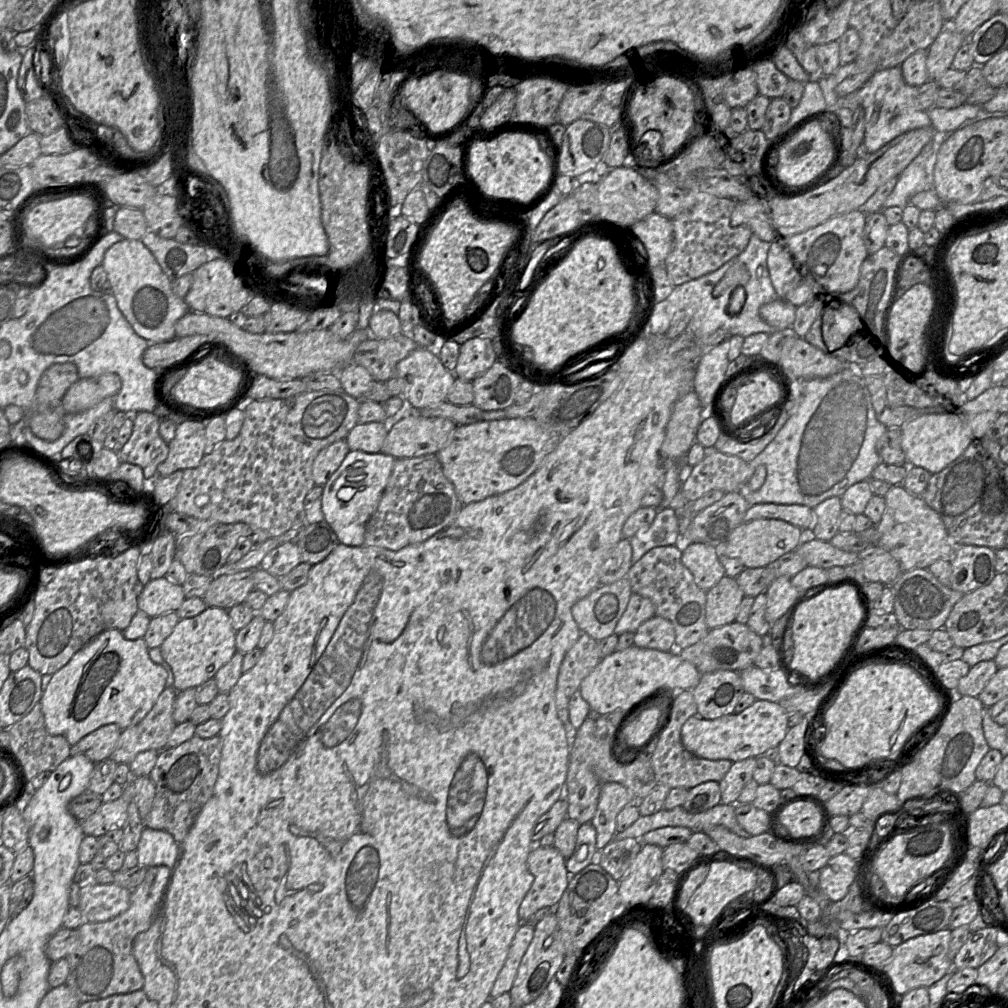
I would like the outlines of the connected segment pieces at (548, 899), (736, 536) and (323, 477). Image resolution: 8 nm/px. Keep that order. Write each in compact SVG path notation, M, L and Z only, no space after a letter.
M535 845L529 853L527 866L534 880L519 906L518 915L521 920L529 919L532 914L541 908L556 906L566 890L571 876L566 868L566 859L554 846Z
M756 519L743 522L732 531L727 540L715 547L719 555L738 559L745 568L761 568L800 545L801 529L775 519Z
M339 440L318 453L312 466L312 476L316 486L323 487L326 484L349 451L346 441Z

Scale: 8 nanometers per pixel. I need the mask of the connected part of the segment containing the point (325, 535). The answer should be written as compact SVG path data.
M325 520L307 524L296 542L301 561L312 566L324 560L338 543L335 532Z

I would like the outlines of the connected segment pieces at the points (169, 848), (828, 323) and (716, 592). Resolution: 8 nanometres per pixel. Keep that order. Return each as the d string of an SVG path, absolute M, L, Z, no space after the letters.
M145 827L136 849L138 864L145 867L167 866L173 869L180 857L180 845L163 830Z
M833 301L824 308L822 339L829 353L844 347L860 329L863 322L858 311L843 301Z
M724 575L715 586L706 591L705 623L708 628L714 629L734 622L744 596L736 578Z

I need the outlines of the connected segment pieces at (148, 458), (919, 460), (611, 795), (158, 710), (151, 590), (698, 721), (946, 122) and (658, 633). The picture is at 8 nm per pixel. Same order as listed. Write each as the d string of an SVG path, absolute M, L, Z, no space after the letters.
M139 412L133 416L132 435L118 452L121 462L138 465L144 478L152 478L157 467L169 454L168 443L159 434L161 420L153 412Z
M954 410L946 414L927 414L910 420L900 427L905 465L921 469L930 477L937 475L961 456L971 442L987 435L1000 414L997 411L967 413Z
M616 782L602 783L597 810L590 822L596 829L596 847L598 850L602 850L613 841L617 833L617 815L633 801L633 793L625 786Z
M166 687L138 724L121 731L110 759L117 764L130 764L141 752L165 749L176 726L173 712L177 694L173 687Z
M166 577L150 580L139 593L138 609L154 618L168 612L177 612L186 599L182 585Z
M755 700L739 714L732 713L716 719L704 719L697 715L690 717L682 727L681 740L683 746L697 757L708 760L729 760L734 763L750 757L758 757L768 749L778 747L788 729L788 713L778 702Z
M965 103L952 109L932 107L927 113L938 134L951 134L965 121L976 117L981 110L983 110L982 105Z
M654 615L643 622L634 633L634 645L659 651L675 650L675 629L666 618Z

